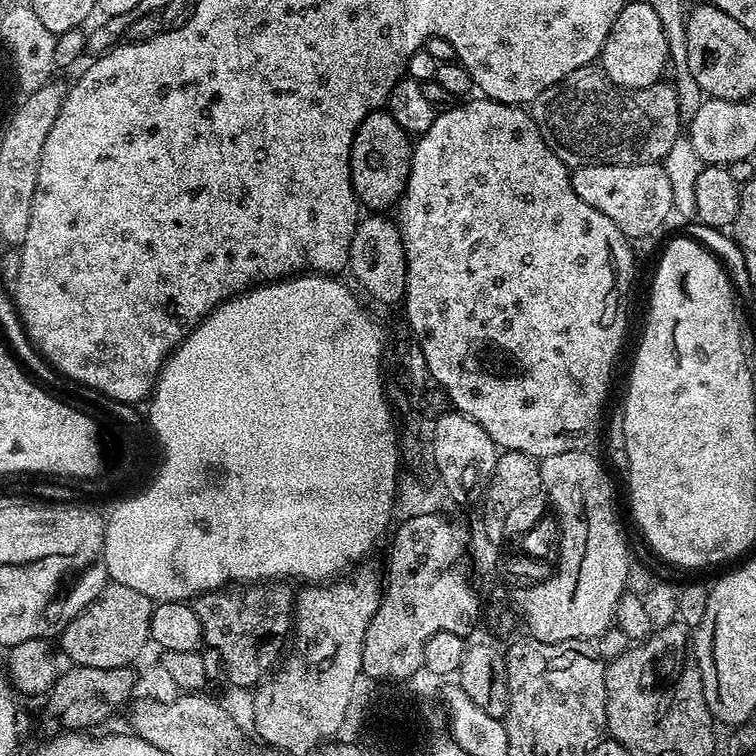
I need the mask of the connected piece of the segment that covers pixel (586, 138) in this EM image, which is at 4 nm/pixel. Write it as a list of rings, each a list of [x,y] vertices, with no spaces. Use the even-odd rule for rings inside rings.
[[[596,66],[574,70],[554,86],[542,90],[542,94],[532,100],[530,115],[540,137],[569,170],[599,164],[660,164],[670,146],[682,136],[680,96],[667,82],[645,88],[620,88]]]

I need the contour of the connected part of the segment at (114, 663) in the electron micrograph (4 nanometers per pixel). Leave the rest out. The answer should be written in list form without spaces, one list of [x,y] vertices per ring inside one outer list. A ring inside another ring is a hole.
[[[115,582],[107,586],[66,625],[58,637],[59,651],[72,656],[71,663],[76,666],[95,668],[126,668],[140,656],[140,651],[150,644],[150,618],[154,602],[130,586]]]

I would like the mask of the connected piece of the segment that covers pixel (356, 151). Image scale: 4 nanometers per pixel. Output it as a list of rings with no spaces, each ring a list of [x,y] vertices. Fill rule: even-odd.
[[[386,110],[374,111],[361,122],[352,143],[352,185],[357,201],[365,209],[384,210],[380,208],[391,204],[393,207],[403,196],[412,169],[413,147],[408,132]]]

